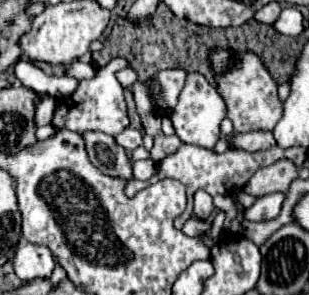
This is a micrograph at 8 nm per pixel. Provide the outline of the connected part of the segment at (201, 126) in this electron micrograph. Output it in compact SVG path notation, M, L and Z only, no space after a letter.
M189 73L187 75L187 83L185 83L181 95L179 95L179 103L171 111L169 117L173 121L177 137L183 143L191 143L191 145L213 149L215 143L219 141L219 125L221 125L221 119L225 117L225 101L217 93L217 89L207 83L207 79L203 75Z

